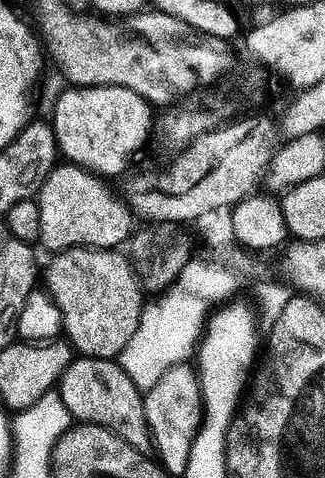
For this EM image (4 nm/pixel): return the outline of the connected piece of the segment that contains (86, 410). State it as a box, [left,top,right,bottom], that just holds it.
[58,358,153,453]

